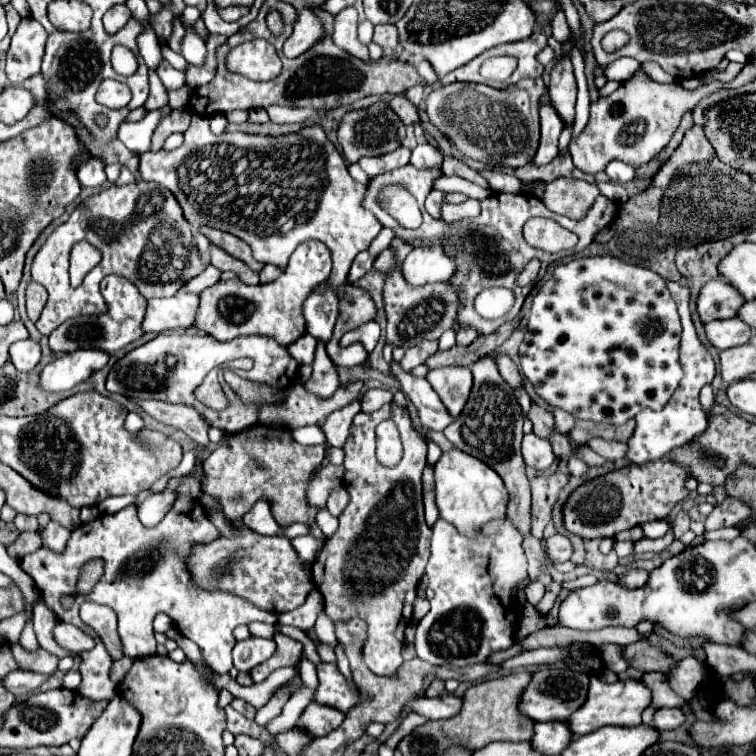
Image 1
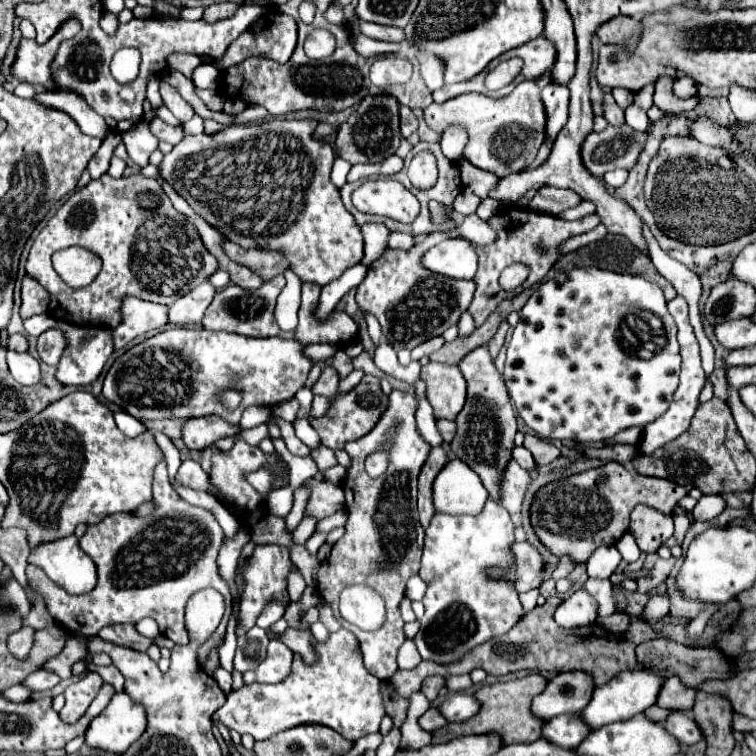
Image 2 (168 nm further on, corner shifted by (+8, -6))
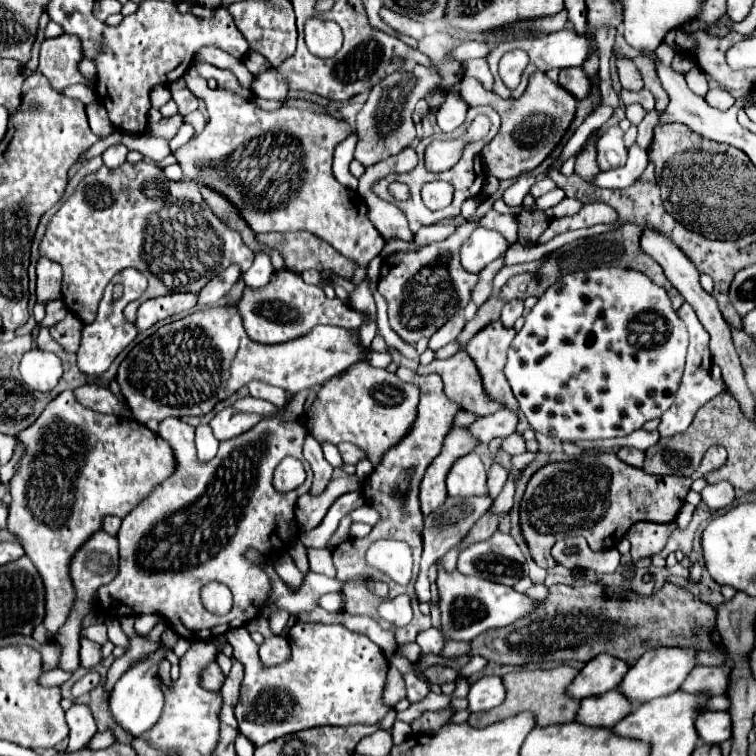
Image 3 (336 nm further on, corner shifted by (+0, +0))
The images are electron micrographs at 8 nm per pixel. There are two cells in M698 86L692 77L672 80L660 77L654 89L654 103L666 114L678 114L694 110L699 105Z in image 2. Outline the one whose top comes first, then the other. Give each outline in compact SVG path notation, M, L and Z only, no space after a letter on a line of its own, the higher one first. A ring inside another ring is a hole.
M660 77L654 89L654 103L658 108L665 111L666 114L678 114L694 110L699 105L699 97L694 96L690 99L678 98L673 93L673 80L668 77Z
M679 77L679 79L673 80L672 86L672 91L678 98L690 99L690 97L698 95L699 84L692 77Z

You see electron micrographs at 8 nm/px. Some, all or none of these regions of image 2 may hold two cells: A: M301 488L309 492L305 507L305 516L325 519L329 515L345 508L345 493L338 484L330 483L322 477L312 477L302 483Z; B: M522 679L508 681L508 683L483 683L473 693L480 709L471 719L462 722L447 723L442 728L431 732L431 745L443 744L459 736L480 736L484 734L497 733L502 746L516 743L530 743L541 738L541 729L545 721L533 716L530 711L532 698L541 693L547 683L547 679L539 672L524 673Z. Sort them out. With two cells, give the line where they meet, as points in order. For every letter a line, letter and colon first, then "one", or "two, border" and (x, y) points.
A: one
B: one

